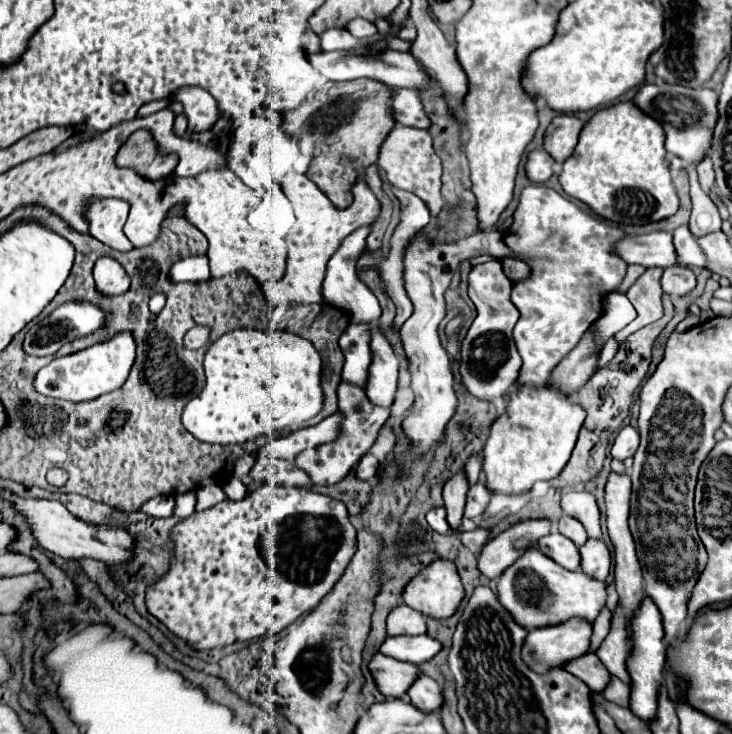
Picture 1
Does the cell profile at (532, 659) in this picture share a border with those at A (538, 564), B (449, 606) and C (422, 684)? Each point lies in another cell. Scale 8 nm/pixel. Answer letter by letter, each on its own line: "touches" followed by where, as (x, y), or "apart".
A: touches (561, 621)
B: apart
C: apart

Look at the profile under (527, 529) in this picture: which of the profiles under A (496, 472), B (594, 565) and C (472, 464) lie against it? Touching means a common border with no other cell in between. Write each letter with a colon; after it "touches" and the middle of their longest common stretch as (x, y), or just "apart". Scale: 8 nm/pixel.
A: apart
B: apart
C: apart

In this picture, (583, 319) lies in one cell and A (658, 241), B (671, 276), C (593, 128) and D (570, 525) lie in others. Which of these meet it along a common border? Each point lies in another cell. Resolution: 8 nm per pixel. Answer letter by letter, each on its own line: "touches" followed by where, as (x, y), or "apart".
A: touches (617, 251)
B: apart
C: touches (609, 219)
D: apart

